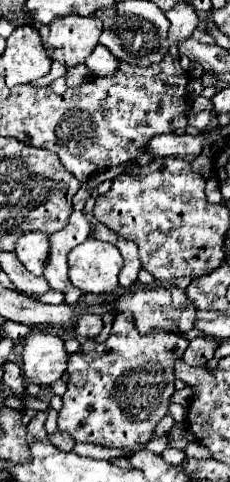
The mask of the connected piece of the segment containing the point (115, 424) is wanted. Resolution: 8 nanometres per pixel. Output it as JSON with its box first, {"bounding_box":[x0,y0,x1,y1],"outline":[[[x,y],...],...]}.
{"bounding_box":[58,313,188,455],"outline":[[[130,313],[116,315],[110,337],[104,343],[84,341],[80,349],[70,355],[68,363],[68,391],[62,395],[62,409],[58,413],[58,431],[68,433],[76,443],[96,443],[102,447],[118,447],[132,455],[144,449],[144,445],[154,437],[158,421],[168,413],[170,399],[174,395],[174,363],[186,351],[188,341],[182,335],[152,331],[140,335],[134,327],[134,317]]]}

